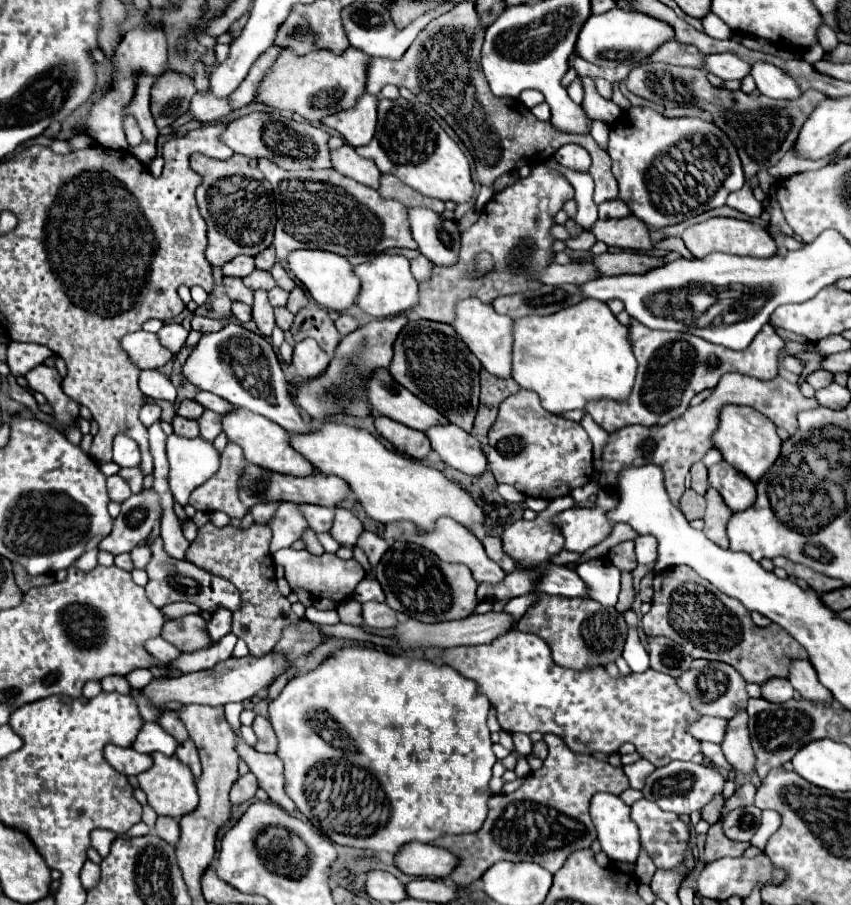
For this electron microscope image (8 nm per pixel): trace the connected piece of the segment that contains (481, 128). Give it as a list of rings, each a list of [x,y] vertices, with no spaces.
[[[460,2],[448,14],[432,20],[398,62],[370,58],[366,68],[366,92],[378,96],[382,86],[396,84],[406,86],[420,102],[430,104],[470,150],[476,164],[476,176],[482,186],[490,186],[498,176],[516,170],[518,164],[536,166],[548,162],[550,156],[564,144],[580,144],[592,156],[590,174],[596,182],[594,202],[598,204],[598,216],[606,220],[630,216],[630,208],[618,198],[618,184],[610,170],[610,158],[592,136],[560,132],[552,126],[552,122],[540,122],[520,100],[498,98],[492,94],[480,66],[484,34],[486,28],[480,24],[476,4]]]

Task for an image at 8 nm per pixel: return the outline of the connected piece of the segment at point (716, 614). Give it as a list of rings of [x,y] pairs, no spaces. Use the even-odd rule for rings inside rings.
[[[672,566],[654,576],[654,598],[648,614],[642,616],[642,630],[648,636],[666,636],[680,644],[692,658],[718,660],[734,666],[746,682],[762,684],[768,678],[788,678],[792,658],[806,660],[806,650],[790,634],[770,624],[760,628],[752,622],[750,612],[738,602],[716,590],[688,566]]]

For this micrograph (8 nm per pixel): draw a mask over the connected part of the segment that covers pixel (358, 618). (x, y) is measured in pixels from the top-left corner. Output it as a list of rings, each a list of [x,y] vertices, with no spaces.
[[[354,598],[342,602],[338,606],[338,616],[340,616],[340,622],[342,624],[354,624],[354,626],[360,626],[362,624],[362,604]]]

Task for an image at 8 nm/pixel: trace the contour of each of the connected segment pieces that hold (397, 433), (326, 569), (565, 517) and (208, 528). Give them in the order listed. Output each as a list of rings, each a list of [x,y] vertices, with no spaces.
[[[378,416],[374,420],[374,426],[382,438],[386,438],[390,444],[394,444],[394,448],[398,452],[402,452],[410,458],[424,460],[428,456],[428,452],[432,450],[430,440],[426,438],[424,432],[416,432],[416,430],[412,430],[400,422],[394,422],[386,416]]]
[[[280,550],[274,554],[274,562],[282,564],[286,574],[284,578],[288,580],[290,588],[296,590],[306,590],[314,600],[320,598],[332,598],[332,600],[344,600],[354,592],[354,586],[358,586],[358,582],[366,576],[364,568],[352,558],[352,560],[340,560],[336,554],[322,554],[322,556],[314,556],[308,550]]]
[[[600,490],[596,508],[568,508],[554,516],[552,524],[564,536],[564,550],[582,554],[600,544],[612,530],[612,522],[606,518],[606,512],[616,504],[618,500],[612,494]]]
[[[206,524],[198,530],[198,536],[190,544],[186,554],[188,562],[230,580],[240,590],[242,606],[234,612],[232,632],[248,644],[252,656],[262,656],[272,652],[282,636],[282,628],[286,624],[298,622],[298,616],[290,610],[288,598],[278,592],[274,580],[274,562],[268,550],[270,540],[272,540],[272,530],[268,526],[254,524],[248,530],[238,530],[234,526],[216,528],[214,524]]]

